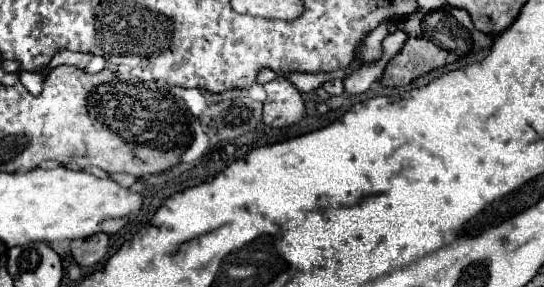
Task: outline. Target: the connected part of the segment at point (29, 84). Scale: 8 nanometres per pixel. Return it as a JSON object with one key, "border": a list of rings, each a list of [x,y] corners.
{"border":[[[20,73],[20,79],[22,79],[22,85],[32,93],[32,95],[38,95],[42,91],[42,75],[36,75],[36,77],[28,77],[28,73]]]}

